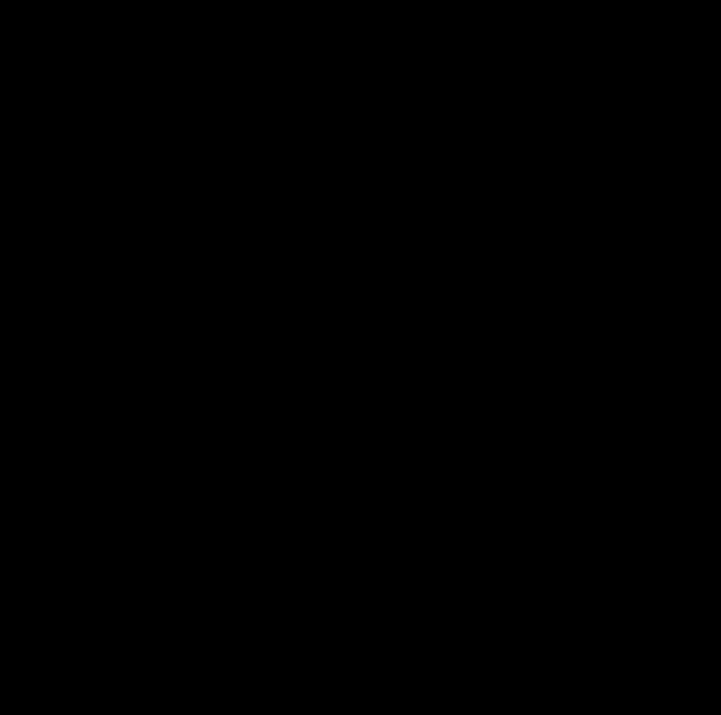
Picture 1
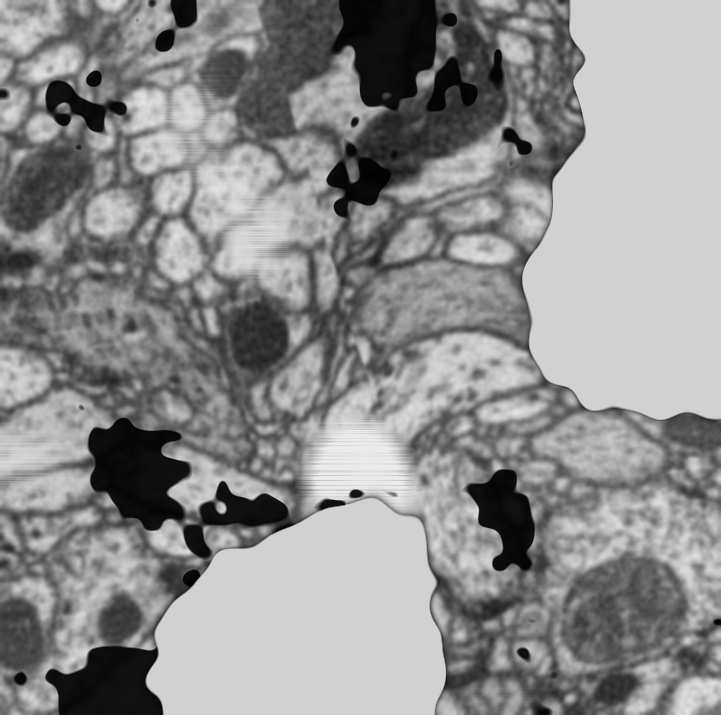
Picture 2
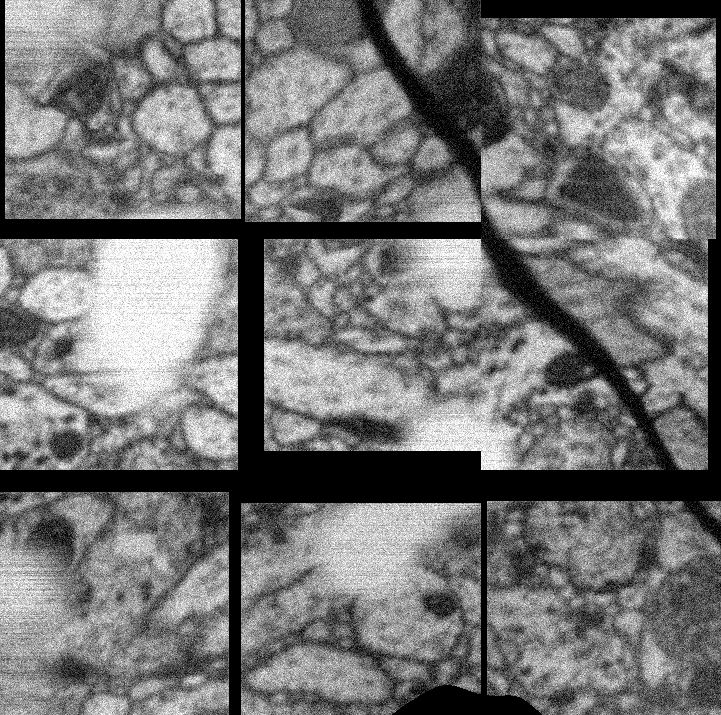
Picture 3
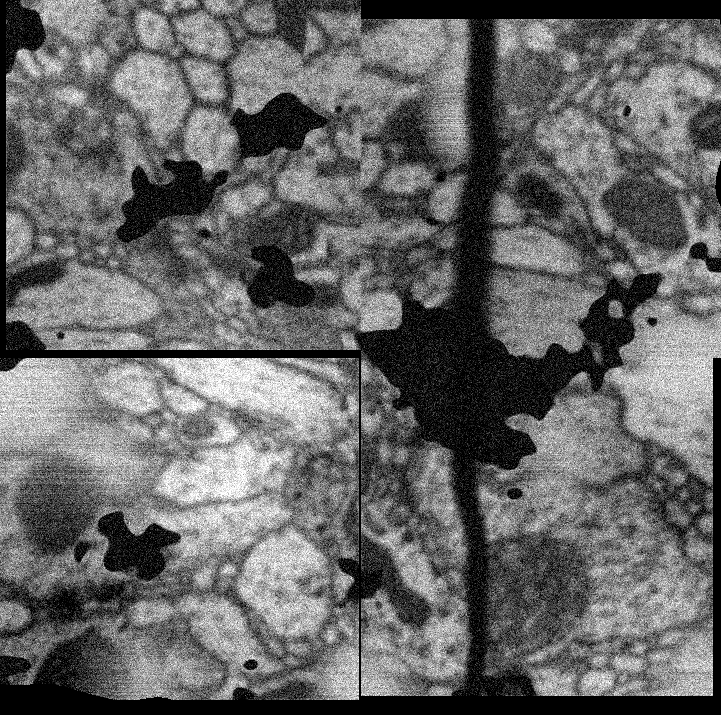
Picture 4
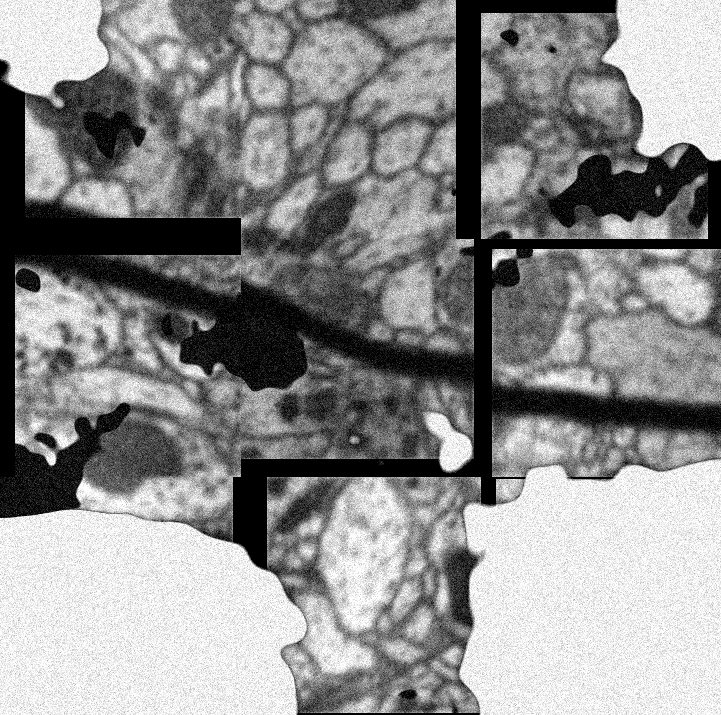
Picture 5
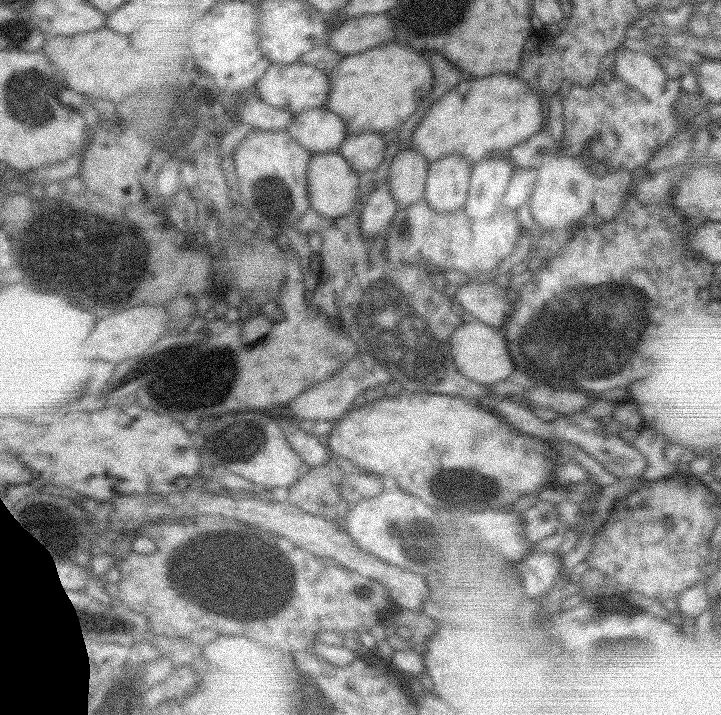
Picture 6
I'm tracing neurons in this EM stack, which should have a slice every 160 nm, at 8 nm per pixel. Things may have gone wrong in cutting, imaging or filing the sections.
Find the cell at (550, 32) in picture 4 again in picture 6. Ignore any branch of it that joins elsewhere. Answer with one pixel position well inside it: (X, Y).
(718, 86)

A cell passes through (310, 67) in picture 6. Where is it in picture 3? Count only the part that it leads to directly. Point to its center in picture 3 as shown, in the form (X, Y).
(218, 60)

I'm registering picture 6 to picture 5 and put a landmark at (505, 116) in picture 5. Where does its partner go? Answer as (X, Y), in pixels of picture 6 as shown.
(518, 157)

